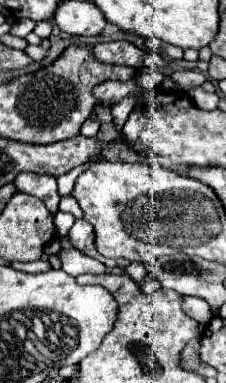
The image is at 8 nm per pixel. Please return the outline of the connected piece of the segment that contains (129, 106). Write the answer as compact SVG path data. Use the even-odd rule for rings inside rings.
M129 97L129 99L123 99L119 105L115 105L115 107L111 109L113 127L115 127L115 131L119 133L117 139L121 139L121 129L123 129L123 125L125 125L125 121L127 121L127 115L133 111L133 105L135 105L135 99Z

